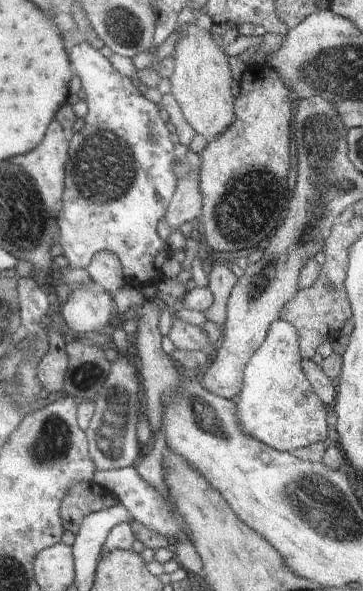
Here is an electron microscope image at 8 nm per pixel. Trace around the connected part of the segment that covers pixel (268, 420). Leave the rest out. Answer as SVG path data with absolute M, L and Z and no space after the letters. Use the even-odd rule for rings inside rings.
M277 320L269 327L262 347L246 366L243 389L236 401L242 429L266 445L296 451L310 443L326 441L326 407L312 391L300 367L298 331L288 320Z

